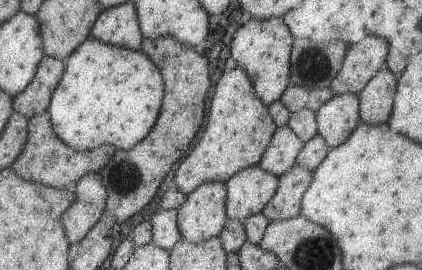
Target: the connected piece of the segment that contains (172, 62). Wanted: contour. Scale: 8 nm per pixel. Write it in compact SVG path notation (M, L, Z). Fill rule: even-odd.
M172 36L143 38L142 51L155 62L163 76L163 103L151 131L134 148L117 150L112 161L101 171L109 191L106 215L120 224L138 213L156 195L162 177L190 147L204 121L204 99L210 87L204 52L198 53Z

